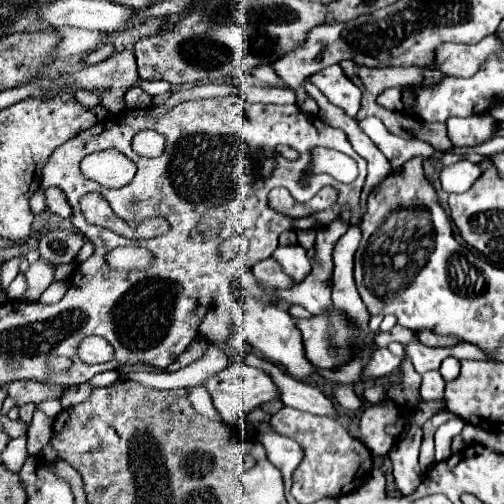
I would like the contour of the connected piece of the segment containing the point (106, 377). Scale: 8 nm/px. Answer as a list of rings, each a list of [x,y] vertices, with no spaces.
[[[110,370],[110,372],[102,372],[102,374],[96,374],[88,384],[92,386],[92,388],[102,388],[102,386],[108,386],[108,384],[112,384],[114,380],[118,378],[118,372],[116,370]]]

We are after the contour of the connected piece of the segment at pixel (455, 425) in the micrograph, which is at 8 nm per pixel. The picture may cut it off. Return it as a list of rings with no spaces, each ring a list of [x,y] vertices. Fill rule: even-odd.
[[[452,418],[436,430],[436,460],[438,462],[446,460],[450,456],[450,444],[460,434],[462,428],[464,428],[464,420],[462,418]]]

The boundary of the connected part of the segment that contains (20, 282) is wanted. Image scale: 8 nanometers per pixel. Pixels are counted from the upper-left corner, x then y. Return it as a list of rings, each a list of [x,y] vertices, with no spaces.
[[[18,274],[18,276],[16,276],[16,280],[14,280],[14,282],[8,286],[6,296],[8,296],[10,300],[20,300],[20,298],[22,298],[22,294],[24,294],[24,290],[26,290],[24,276],[22,276],[22,274]]]

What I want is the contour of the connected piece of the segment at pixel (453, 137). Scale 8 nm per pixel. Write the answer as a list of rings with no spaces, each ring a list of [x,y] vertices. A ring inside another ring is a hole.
[[[484,114],[480,118],[450,118],[446,126],[450,142],[456,148],[482,144],[496,132],[496,120],[490,114]]]

